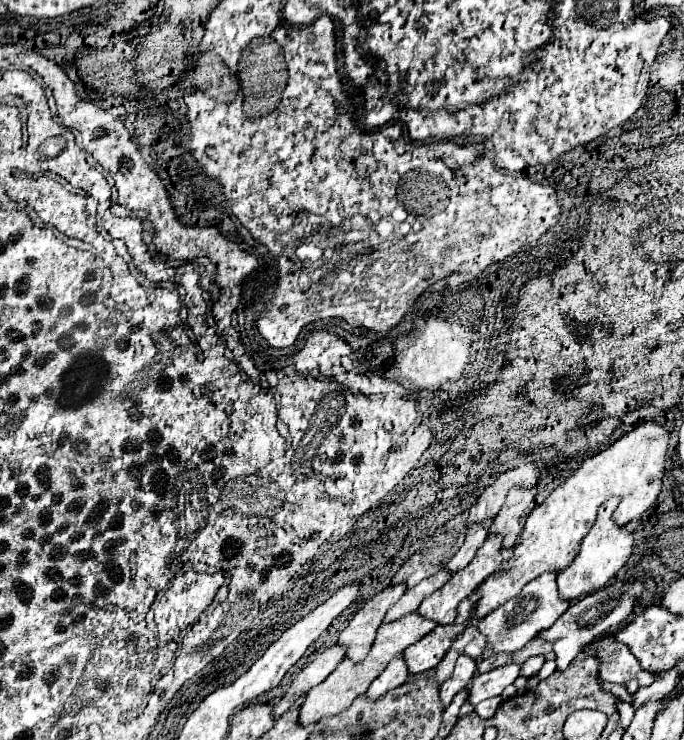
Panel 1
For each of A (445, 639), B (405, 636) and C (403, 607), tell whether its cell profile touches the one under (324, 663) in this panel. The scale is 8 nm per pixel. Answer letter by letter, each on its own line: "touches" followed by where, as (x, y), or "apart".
A: apart
B: touches (325, 678)
C: apart

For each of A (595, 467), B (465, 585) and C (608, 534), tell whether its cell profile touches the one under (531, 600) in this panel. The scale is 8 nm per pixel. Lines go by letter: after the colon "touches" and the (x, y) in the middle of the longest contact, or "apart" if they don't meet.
A: touches (517, 594)
B: apart
C: touches (558, 590)

